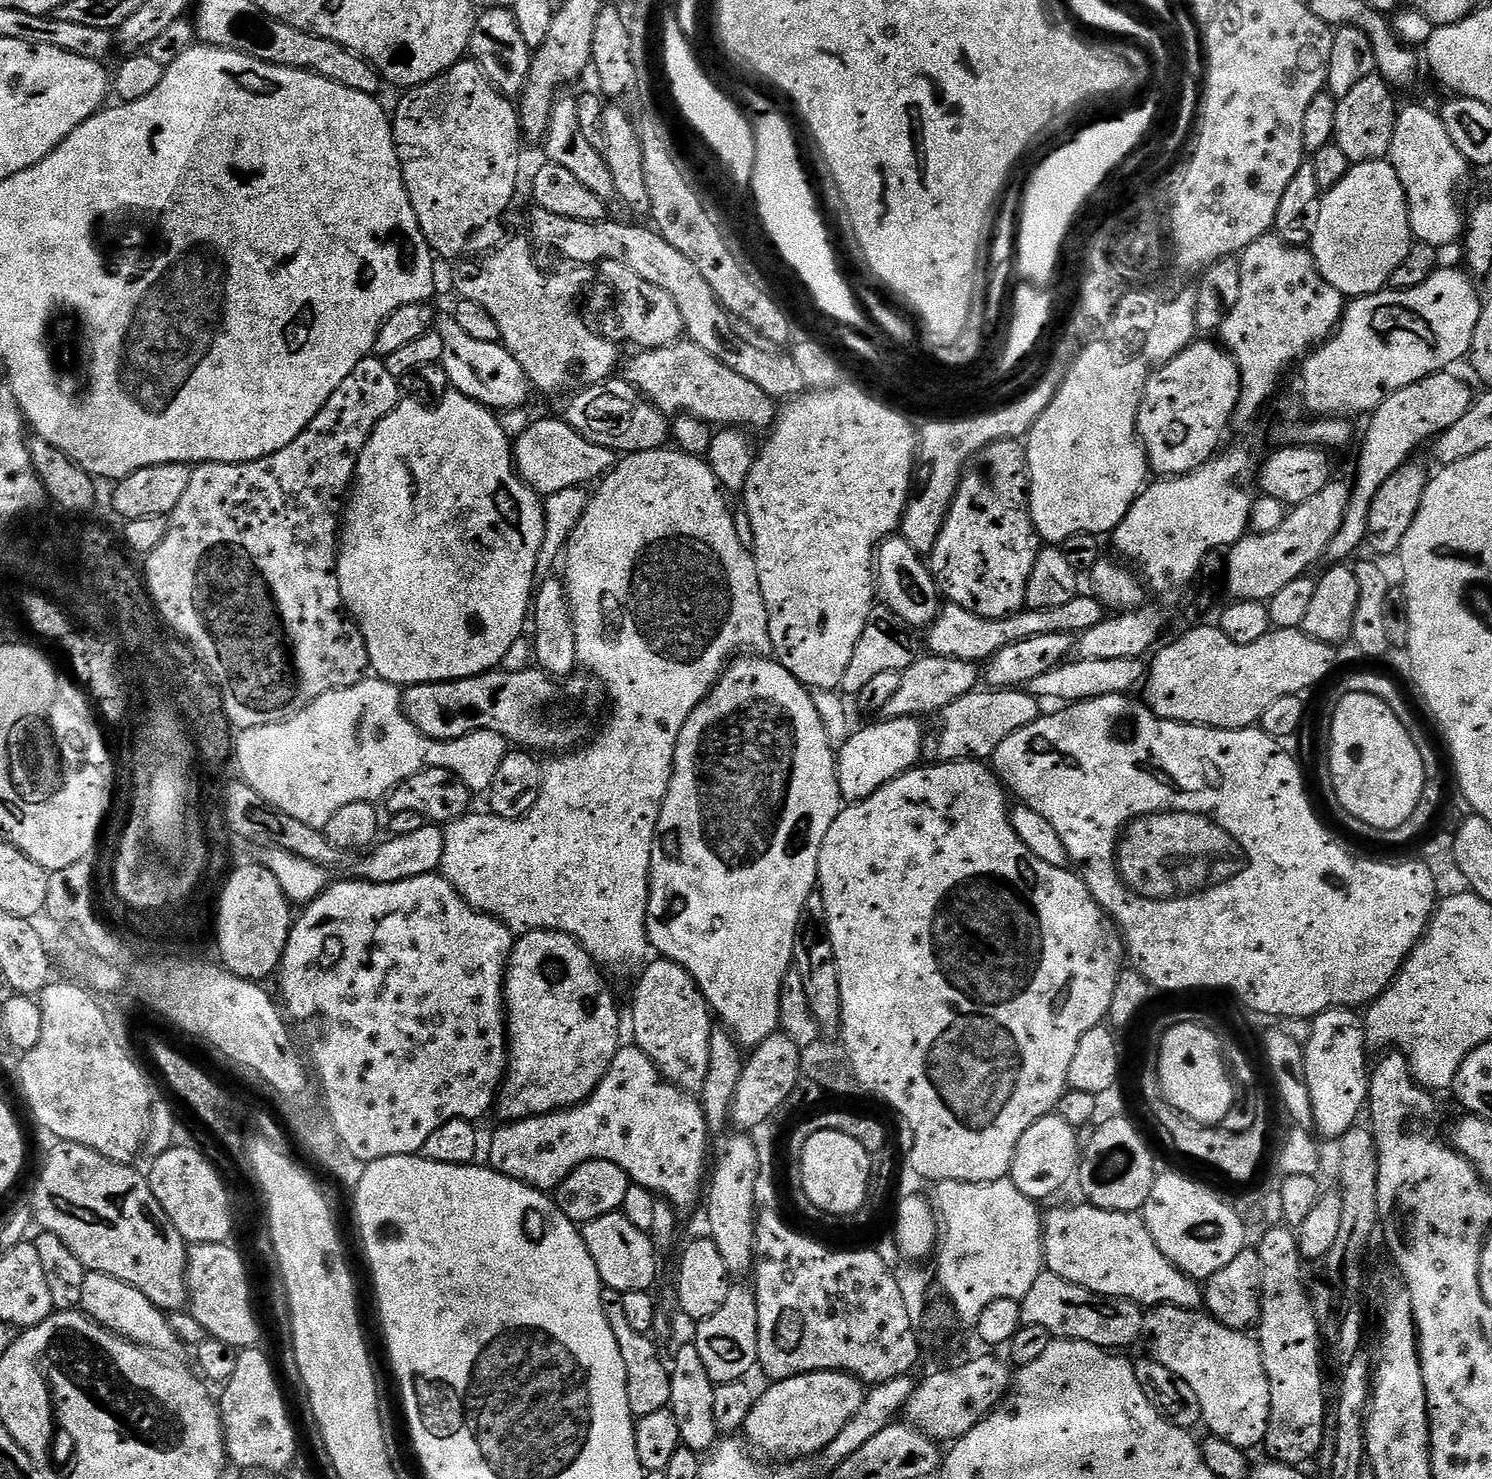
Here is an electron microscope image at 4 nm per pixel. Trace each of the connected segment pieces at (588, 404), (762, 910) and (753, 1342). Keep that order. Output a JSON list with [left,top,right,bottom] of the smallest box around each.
[[562,378,669,454],[646,654,842,1050],[694,1282,758,1384]]

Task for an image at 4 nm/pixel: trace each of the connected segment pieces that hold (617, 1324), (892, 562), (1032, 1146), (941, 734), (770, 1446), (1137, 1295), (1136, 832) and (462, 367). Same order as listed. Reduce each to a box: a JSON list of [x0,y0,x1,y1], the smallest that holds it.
[[602,1288,670,1417],[876,534,942,630],[1010,1114,1082,1202],[926,688,1042,762],[742,1372,866,1462],[1042,1202,1204,1309],[1116,812,1246,900],[436,314,532,412]]

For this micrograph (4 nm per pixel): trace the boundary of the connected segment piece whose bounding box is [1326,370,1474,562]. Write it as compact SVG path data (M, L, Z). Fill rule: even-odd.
M1452 370L1435 372L1414 382L1414 386L1406 386L1402 390L1390 394L1367 417L1368 429L1364 432L1364 441L1360 444L1360 457L1356 460L1356 480L1354 479L1352 484L1352 493L1348 499L1348 509L1342 518L1342 526L1338 526L1338 532L1334 534L1328 547L1326 556L1329 561L1347 561L1349 559L1347 556L1355 557L1357 555L1355 552L1360 547L1362 549L1365 547L1368 538L1368 523L1370 522L1370 505L1373 504L1374 494L1378 494L1382 482L1386 482L1386 478L1390 478L1390 474L1394 474L1402 465L1409 463L1410 457L1413 457L1410 455L1423 446L1424 440L1431 441L1439 436L1450 426L1454 426L1454 422L1458 422L1458 418L1462 418L1462 414L1466 414L1466 410L1470 410L1474 391L1472 392L1471 386L1466 381L1459 380L1454 373L1455 371Z

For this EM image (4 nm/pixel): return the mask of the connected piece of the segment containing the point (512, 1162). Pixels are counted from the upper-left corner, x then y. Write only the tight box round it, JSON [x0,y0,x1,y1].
[486,1046,710,1213]

